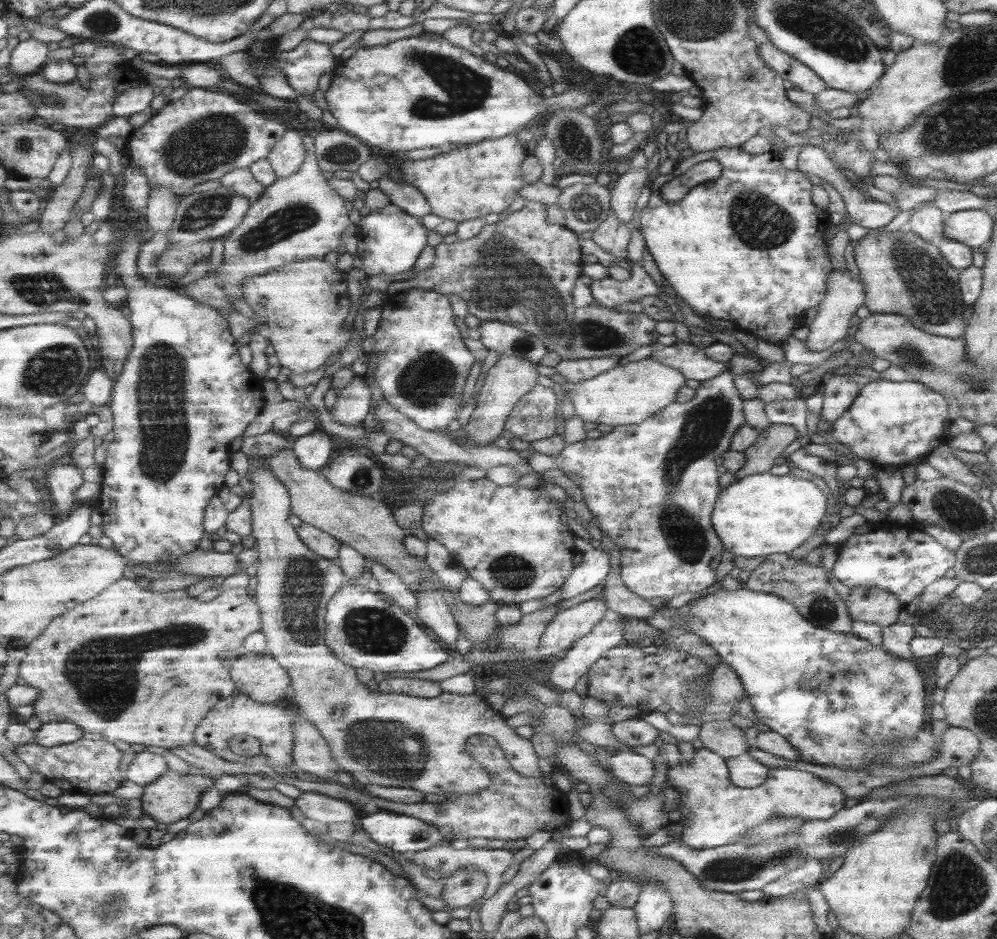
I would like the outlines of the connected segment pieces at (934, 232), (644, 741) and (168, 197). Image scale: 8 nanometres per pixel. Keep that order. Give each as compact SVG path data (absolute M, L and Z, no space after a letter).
M920 203L912 211L913 214L910 216L907 229L912 231L913 235L919 236L925 241L942 236L945 220L943 212L936 208L935 203Z
M626 719L612 724L613 735L630 748L648 746L658 738L659 730L644 719Z
M151 190L145 218L155 234L172 230L181 205L180 199L181 196L174 194L172 190Z

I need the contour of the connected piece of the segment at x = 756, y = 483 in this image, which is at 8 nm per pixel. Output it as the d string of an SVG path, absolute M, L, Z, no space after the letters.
M769 472L752 474L731 483L721 490L712 509L712 529L723 545L723 551L744 558L768 557L772 554L790 554L798 549L804 540L812 536L827 517L830 505L827 496L812 481L796 477L791 473L776 476Z

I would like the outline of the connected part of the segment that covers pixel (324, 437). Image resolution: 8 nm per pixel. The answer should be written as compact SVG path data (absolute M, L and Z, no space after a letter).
M321 428L308 436L293 440L292 448L308 470L320 470L322 466L330 464L337 453L332 435Z

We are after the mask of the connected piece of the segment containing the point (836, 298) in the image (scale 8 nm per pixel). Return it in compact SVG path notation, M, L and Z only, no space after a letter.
M833 269L829 274L829 286L825 291L824 300L817 306L816 317L813 320L807 320L810 333L806 339L805 346L813 352L826 350L833 343L844 339L850 327L850 321L856 315L860 306L865 304L866 289L862 279L853 278L848 269Z

